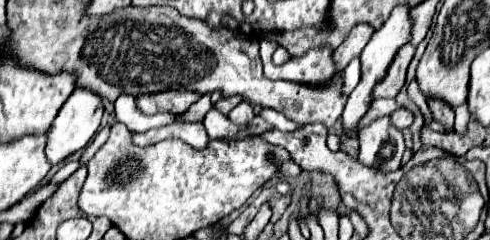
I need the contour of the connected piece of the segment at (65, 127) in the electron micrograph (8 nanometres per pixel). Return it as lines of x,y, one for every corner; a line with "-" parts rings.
75,89
69,99
65,101
65,105
59,109
51,129
47,131
47,145
45,145
45,157
51,165
61,163
65,157
69,157
71,153
87,147
87,143
91,141
91,137
95,135
95,131
99,129
101,123
101,115
103,115
103,103
101,97
95,95
89,89

